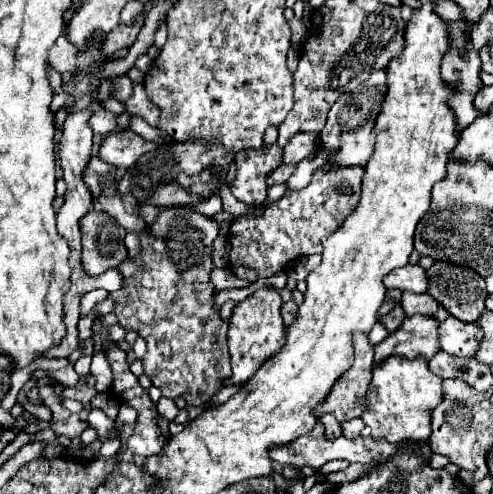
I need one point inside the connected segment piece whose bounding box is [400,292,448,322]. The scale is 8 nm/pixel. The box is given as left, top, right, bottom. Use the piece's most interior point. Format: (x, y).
(413, 304)

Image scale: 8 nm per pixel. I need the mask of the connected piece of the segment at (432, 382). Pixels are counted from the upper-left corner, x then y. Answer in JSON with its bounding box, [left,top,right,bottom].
[362,356,442,444]

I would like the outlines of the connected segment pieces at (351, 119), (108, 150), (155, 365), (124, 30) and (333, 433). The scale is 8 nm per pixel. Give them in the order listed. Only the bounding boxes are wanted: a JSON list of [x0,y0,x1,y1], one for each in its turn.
[[320,72,386,166],[98,130,158,170],[110,208,232,406],[102,14,144,58],[320,414,342,438]]

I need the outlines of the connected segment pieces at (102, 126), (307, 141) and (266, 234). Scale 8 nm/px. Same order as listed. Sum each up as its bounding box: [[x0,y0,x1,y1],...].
[[88,110,117,135],[282,136,318,164],[230,168,364,284]]

